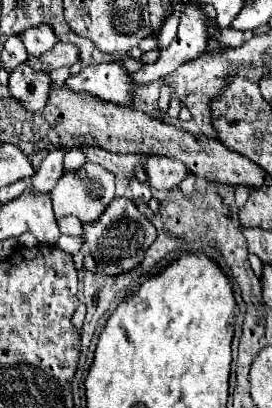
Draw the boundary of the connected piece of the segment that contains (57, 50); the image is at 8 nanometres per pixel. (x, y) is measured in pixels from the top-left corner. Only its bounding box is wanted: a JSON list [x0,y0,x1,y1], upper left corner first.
[27,43,77,71]

